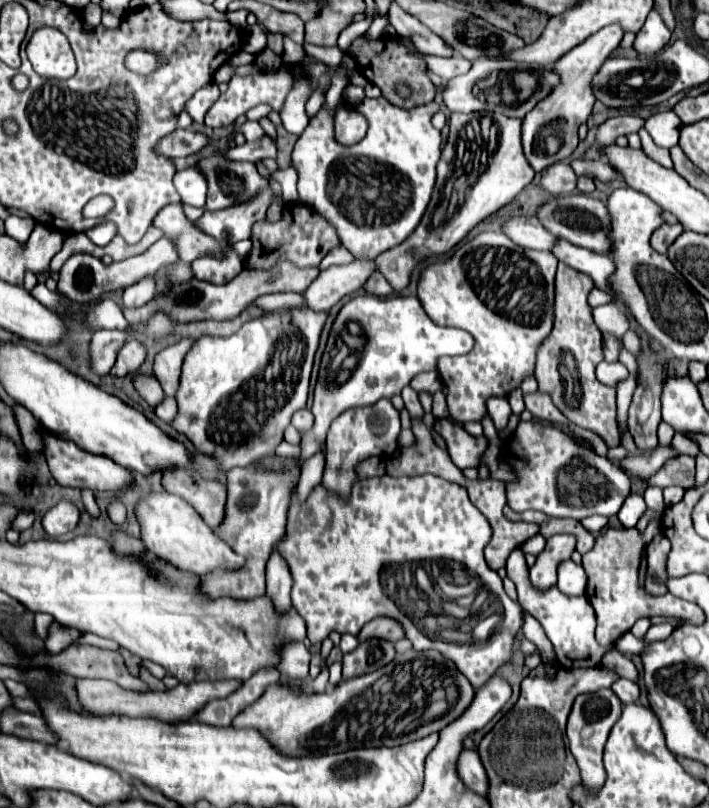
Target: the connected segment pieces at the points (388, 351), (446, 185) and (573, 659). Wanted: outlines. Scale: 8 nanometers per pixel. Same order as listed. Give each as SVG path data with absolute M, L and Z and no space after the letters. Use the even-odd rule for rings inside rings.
M364 294L352 298L342 306L322 356L312 404L316 422L312 430L302 436L300 458L306 460L322 450L332 420L344 410L368 406L380 398L392 398L400 394L416 374L436 370L436 360L440 356L468 354L472 346L474 338L468 332L434 324L414 296L392 296L382 300Z
M492 112L464 114L464 124L460 124L460 132L456 132L456 140L462 142L456 140L446 142L440 162L436 166L438 178L432 192L432 200L420 224L416 226L412 236L404 240L404 244L398 244L396 248L390 248L374 258L376 270L382 276L386 276L386 280L392 284L396 292L408 286L410 272L418 264L418 260L432 254L448 252L478 222L482 222L498 208L508 204L512 198L516 198L516 194L524 186L532 182L534 172L522 152L520 128L522 128L522 120L512 120L500 114L492 114ZM494 130L498 130L496 136L492 134ZM490 138L496 138L496 144L486 144L486 142L476 144L476 140L490 140Z
M516 548L508 556L506 570L508 570L508 578L518 588L520 606L542 624L542 628L546 630L546 636L554 644L560 666L562 668L594 668L594 666L600 666L604 652L612 650L614 646L602 648L596 642L596 638L594 638L596 616L594 616L592 604L588 604L588 598L586 596L564 596L556 586L548 588L548 592L536 592L536 588L532 588L532 584L528 580L528 564L526 564L524 552L520 548Z

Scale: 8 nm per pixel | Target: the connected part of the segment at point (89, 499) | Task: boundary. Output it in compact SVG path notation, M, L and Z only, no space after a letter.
M88 488L80 490L82 492L82 502L84 502L84 508L92 514L92 516L98 516L98 506L96 506L96 500L94 500L94 492L88 492Z

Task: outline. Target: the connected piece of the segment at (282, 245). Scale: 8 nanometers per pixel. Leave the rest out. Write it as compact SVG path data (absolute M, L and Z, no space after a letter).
M292 202L284 206L282 218L276 222L260 220L260 224L252 226L252 248L246 260L248 270L272 270L278 262L292 262L300 268L314 268L322 262L322 258L332 250L342 246L340 238L336 236L336 230L324 216L314 212L310 206L302 202Z

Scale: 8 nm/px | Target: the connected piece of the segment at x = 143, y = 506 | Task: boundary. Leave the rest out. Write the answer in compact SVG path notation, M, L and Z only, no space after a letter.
M166 490L150 492L136 504L134 514L140 524L144 546L180 570L208 574L218 566L240 568L244 564L244 558L232 552L232 548L228 548L218 536L214 536L212 528L196 514L188 502L180 500L180 496L174 496Z

